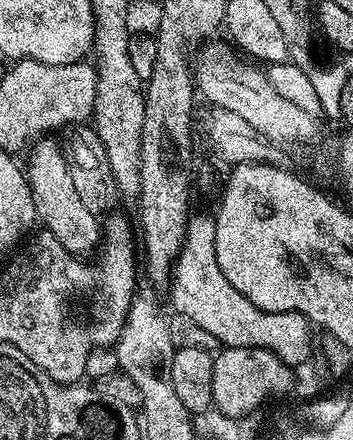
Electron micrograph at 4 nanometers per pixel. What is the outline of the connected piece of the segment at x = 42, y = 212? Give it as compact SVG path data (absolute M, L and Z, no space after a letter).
M52 137L37 139L26 155L26 174L34 197L36 217L43 230L58 237L58 241L62 241L71 255L84 257L87 256L87 251L95 252L99 248L102 242L102 223L79 199L78 192L74 189L74 180L70 177L70 169L66 165L63 146L54 140Z

